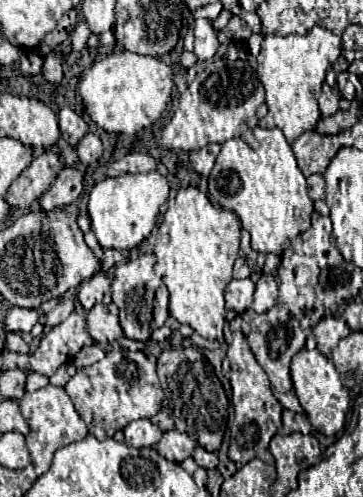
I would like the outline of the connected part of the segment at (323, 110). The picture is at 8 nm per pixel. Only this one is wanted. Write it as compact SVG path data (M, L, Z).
M324 85L324 89L322 89L322 97L318 99L318 105L320 105L320 115L322 117L330 117L330 115L334 115L336 111L338 111L338 95L328 87L328 85Z

